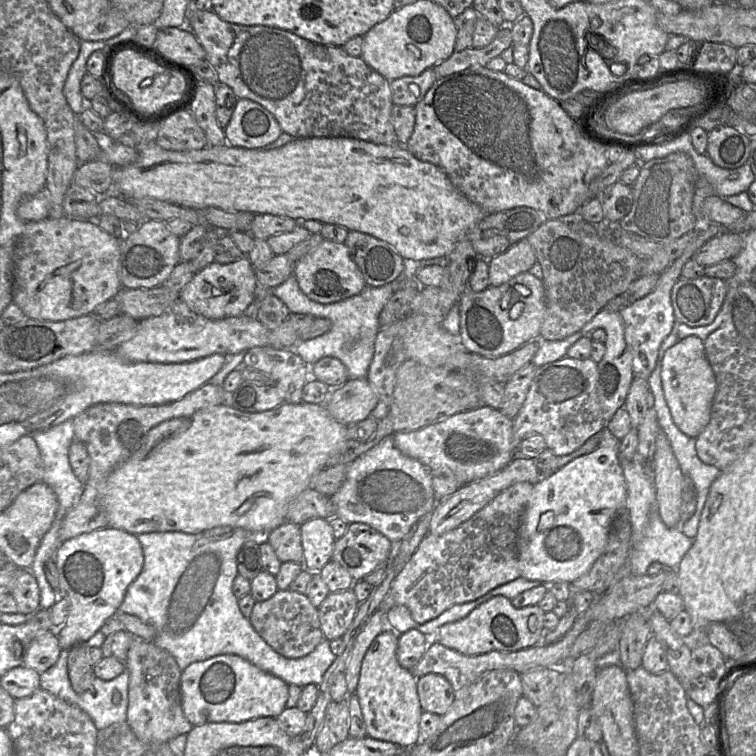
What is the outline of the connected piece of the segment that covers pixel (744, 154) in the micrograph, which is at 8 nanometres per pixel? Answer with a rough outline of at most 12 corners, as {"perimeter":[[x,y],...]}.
{"perimeter":[[727,125],[708,131],[706,154],[735,169],[749,157],[751,137]]}

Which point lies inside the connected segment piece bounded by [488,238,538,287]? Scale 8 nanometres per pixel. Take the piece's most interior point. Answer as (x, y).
(519, 258)

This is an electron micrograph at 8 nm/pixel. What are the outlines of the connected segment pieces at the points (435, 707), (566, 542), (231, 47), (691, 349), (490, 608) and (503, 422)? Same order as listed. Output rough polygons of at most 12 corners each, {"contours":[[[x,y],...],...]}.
{"contours":[[[429,673],[416,684],[423,711],[442,716],[454,701],[445,677]],[[620,441],[533,484],[520,577],[571,583],[627,502]],[[196,12],[237,98],[293,138],[400,146],[390,81],[343,47]],[[704,341],[667,349],[662,388],[676,426],[696,439],[716,377]],[[498,595],[433,640],[467,656],[516,652],[546,632],[538,605]],[[485,405],[395,432],[400,452],[461,487],[516,457],[513,419]]]}

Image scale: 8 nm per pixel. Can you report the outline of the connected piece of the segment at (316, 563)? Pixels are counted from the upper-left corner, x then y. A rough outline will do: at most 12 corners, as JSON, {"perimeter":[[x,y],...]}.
{"perimeter":[[330,521],[300,525],[303,567],[320,570],[332,560]]}

